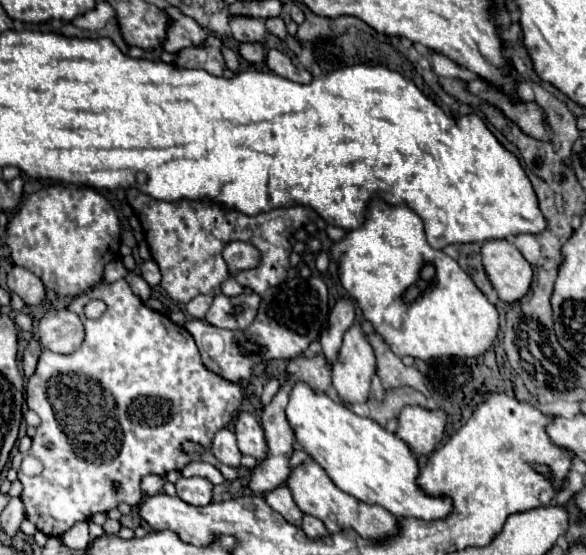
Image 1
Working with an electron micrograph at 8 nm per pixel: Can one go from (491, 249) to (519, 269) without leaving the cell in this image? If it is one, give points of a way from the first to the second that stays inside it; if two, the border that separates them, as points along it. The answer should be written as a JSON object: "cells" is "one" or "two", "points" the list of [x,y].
{"cells":"one","points":[[505,256]]}

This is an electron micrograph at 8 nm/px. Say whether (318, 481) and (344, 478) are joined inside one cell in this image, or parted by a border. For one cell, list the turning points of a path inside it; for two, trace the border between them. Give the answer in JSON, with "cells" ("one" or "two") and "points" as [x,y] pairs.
{"cells":"two","points":[[310,460],[316,461],[322,466],[328,478],[342,492],[354,496],[360,502],[383,506],[398,519]]}

